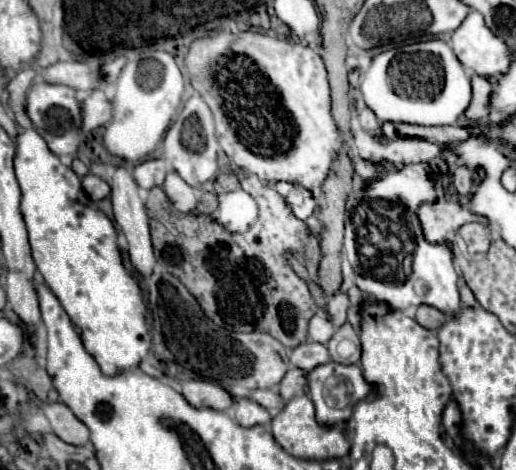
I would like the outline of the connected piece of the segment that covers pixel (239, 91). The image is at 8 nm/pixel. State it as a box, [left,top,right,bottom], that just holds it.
[184,31,346,191]

